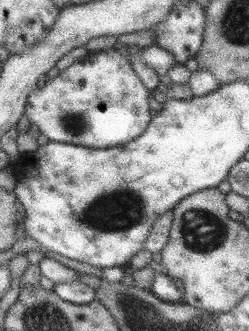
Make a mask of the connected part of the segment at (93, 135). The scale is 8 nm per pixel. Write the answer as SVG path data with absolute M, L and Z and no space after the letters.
M116 49L88 51L84 58L73 61L55 77L45 80L43 87L34 88L27 97L23 115L48 141L107 149L139 137L149 125L152 110L148 107L151 92L140 81L129 61Z

